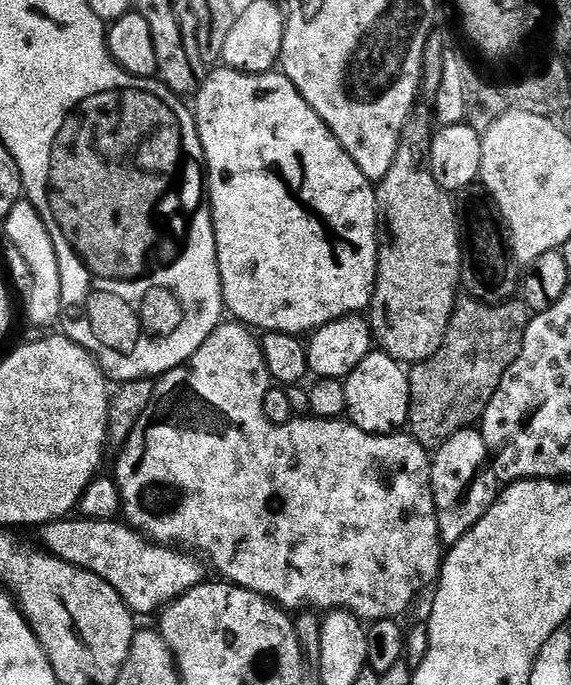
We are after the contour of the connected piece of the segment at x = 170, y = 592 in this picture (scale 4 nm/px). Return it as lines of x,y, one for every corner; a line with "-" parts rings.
65,518
39,525
38,532
44,551
110,582
137,617
159,613
167,604
206,580
205,565
195,555
150,542
124,522

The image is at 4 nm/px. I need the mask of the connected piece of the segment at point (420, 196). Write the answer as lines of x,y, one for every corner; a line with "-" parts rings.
434,30
427,39
423,51
423,74
421,94
411,110
406,126
399,138
394,162
376,189
376,210
379,246
379,270
376,273
375,292
368,309
369,328
377,347
405,366
415,366
429,360
441,348
445,330
449,326
452,312
458,303
462,284
459,215
453,197
438,186
431,170
428,156
435,127
435,106
442,82
442,66
446,55
446,36
441,30

